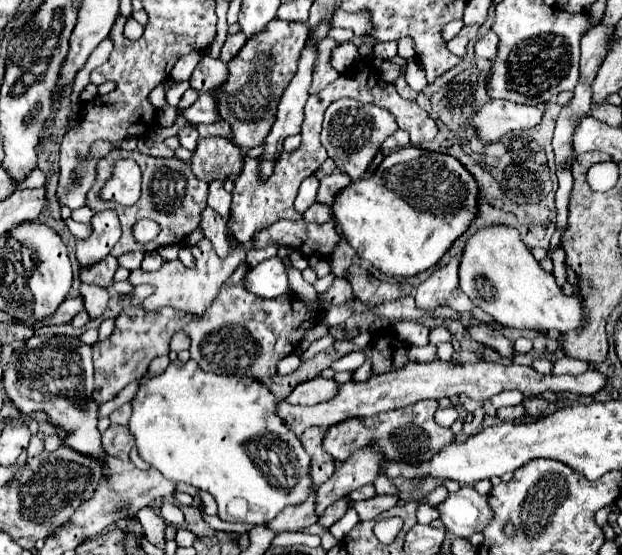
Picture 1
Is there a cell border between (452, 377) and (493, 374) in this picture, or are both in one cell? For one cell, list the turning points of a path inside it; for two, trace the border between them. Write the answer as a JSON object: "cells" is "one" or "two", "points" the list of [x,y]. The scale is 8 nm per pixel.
{"cells":"one","points":[[472,375]]}

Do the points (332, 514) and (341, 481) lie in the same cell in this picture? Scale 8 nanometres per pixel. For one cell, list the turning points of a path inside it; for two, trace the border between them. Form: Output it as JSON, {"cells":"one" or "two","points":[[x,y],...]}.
{"cells":"two","points":[[318,516],[321,516],[325,512],[325,509],[333,505],[335,501],[338,501],[340,498],[346,496]]}

